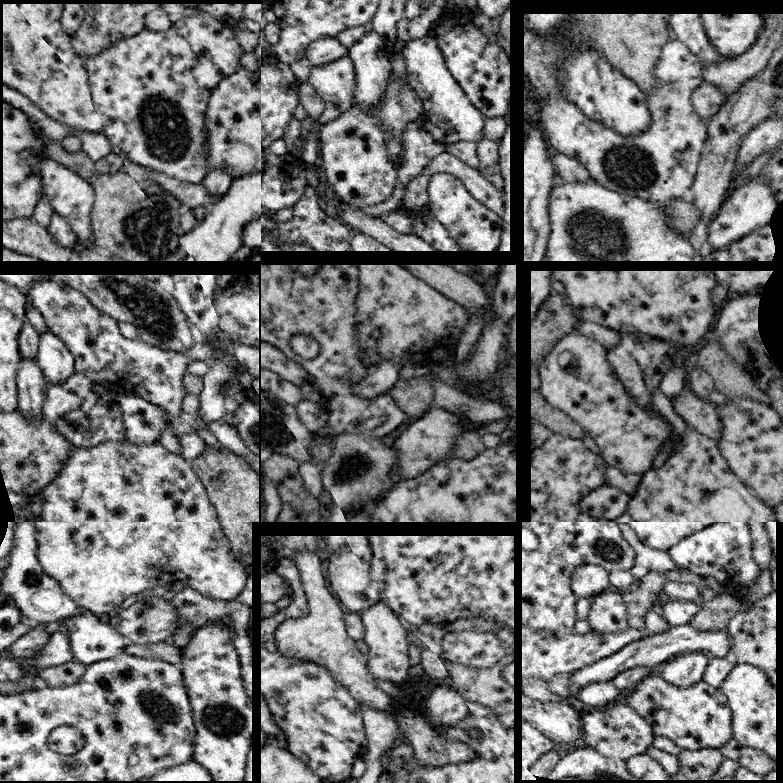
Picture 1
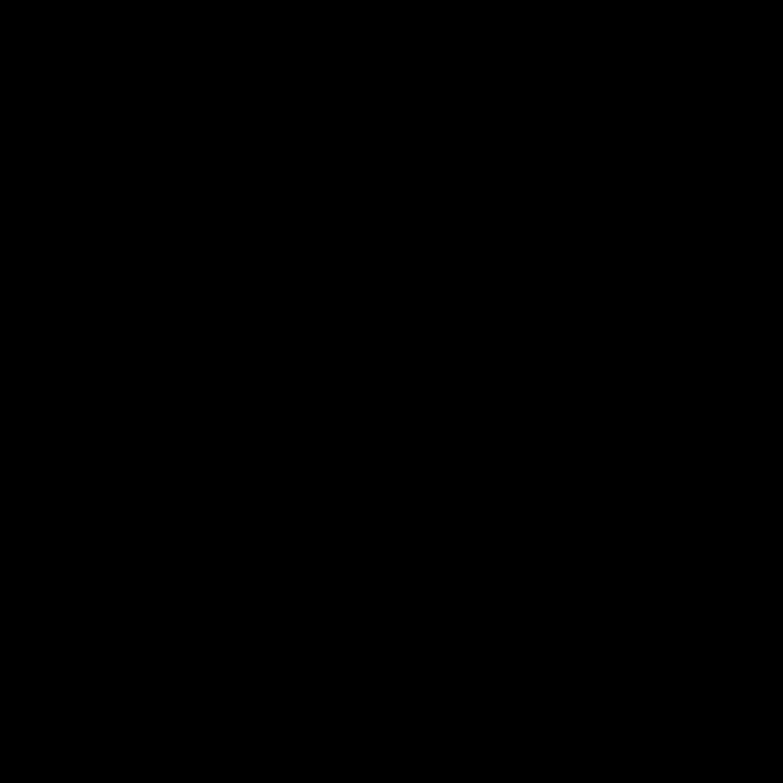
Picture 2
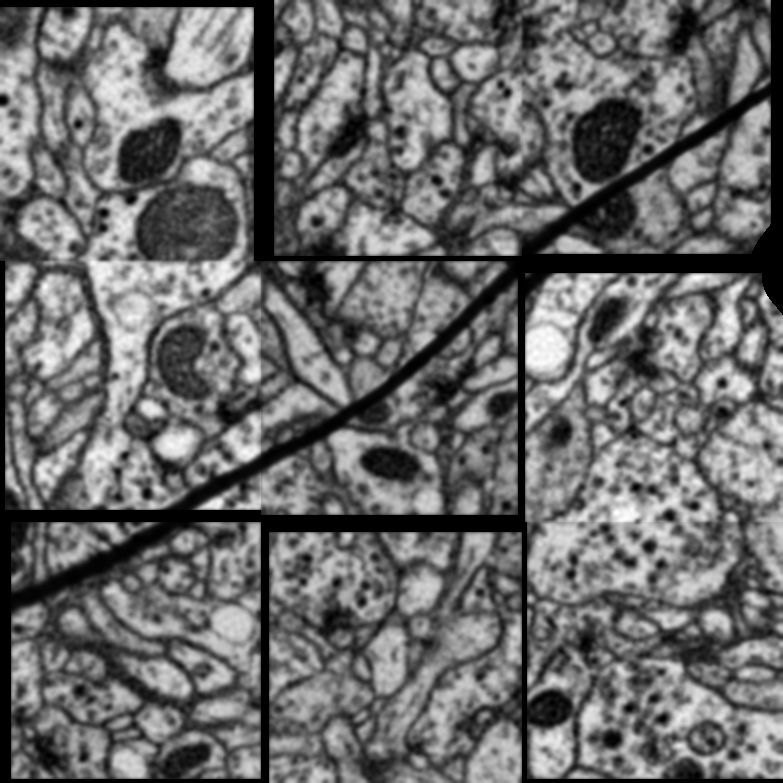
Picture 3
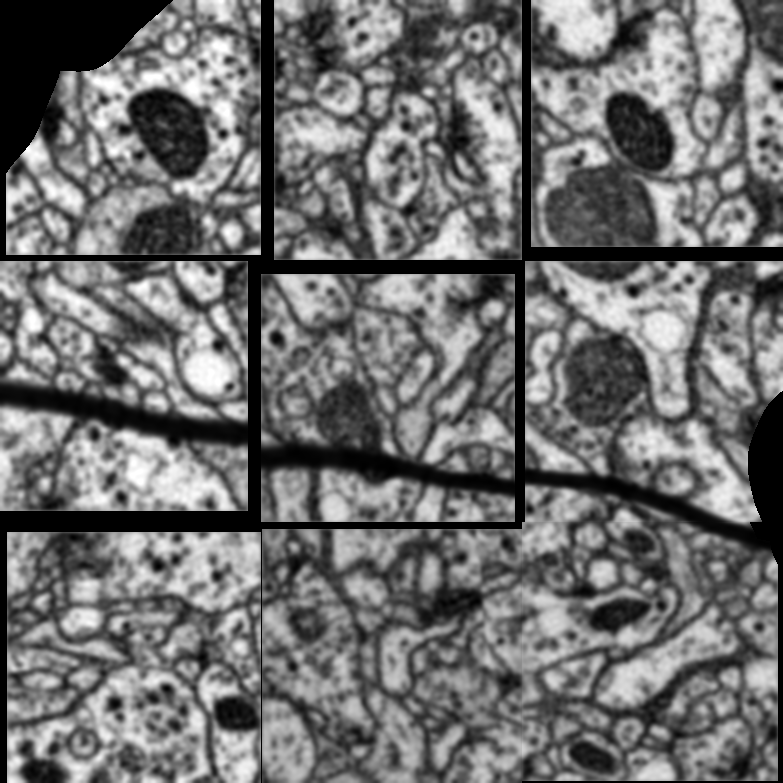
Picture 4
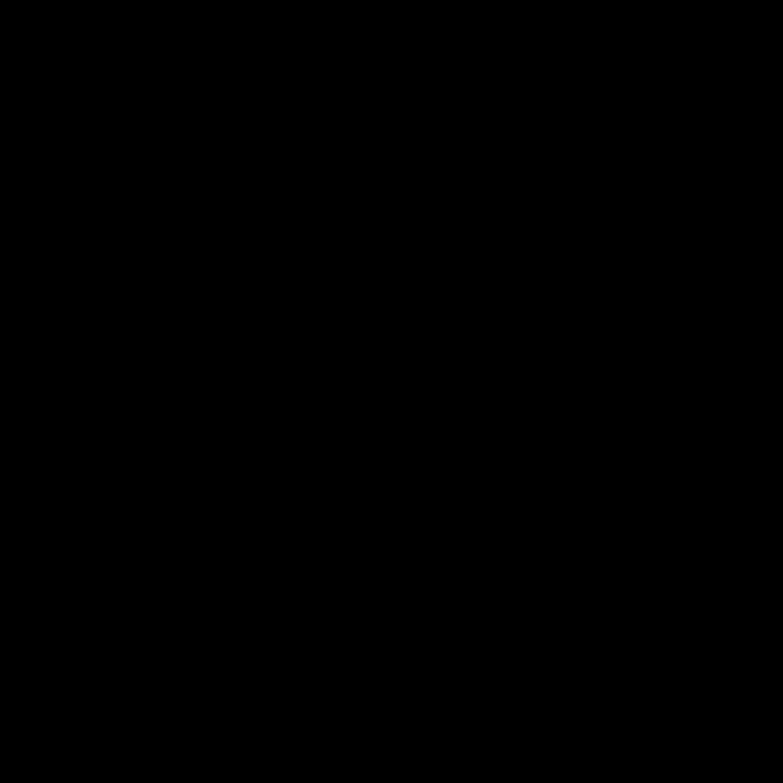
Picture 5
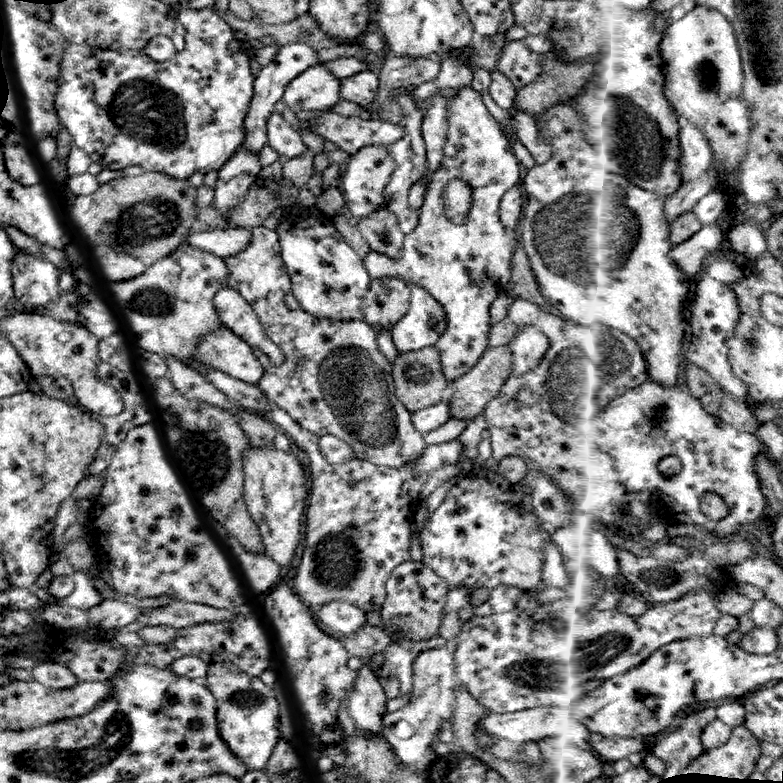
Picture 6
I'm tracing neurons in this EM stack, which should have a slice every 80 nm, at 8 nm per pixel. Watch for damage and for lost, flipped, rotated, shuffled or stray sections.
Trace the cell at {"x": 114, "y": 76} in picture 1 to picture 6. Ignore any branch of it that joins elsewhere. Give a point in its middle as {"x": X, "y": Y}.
{"x": 185, "y": 116}

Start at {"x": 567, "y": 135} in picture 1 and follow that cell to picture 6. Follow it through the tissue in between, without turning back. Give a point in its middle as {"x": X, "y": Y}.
{"x": 617, "y": 90}

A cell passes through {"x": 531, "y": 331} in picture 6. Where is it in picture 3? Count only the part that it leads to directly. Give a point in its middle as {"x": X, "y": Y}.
{"x": 243, "y": 334}

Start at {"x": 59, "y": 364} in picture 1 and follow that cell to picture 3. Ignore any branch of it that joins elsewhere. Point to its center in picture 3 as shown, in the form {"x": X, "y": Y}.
{"x": 723, "y": 339}

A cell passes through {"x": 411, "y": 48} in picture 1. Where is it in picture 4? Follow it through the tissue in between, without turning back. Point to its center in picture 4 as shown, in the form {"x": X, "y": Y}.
{"x": 449, "y": 279}

